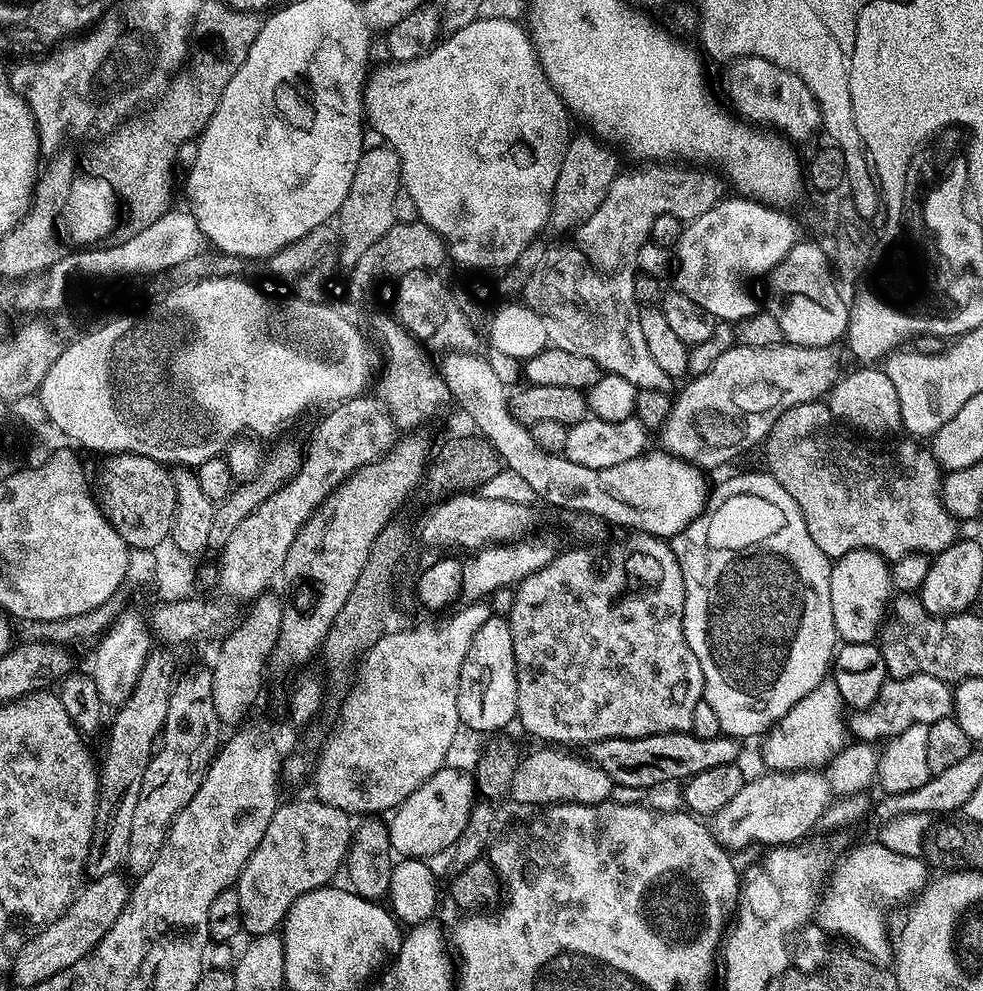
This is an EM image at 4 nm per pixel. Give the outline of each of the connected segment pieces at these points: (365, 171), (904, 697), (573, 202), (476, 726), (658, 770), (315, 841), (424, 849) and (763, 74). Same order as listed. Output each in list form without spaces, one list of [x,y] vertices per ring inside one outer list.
[[[383,146],[376,149],[365,149],[358,162],[358,170],[354,170],[354,182],[350,182],[350,190],[342,202],[338,213],[338,239],[340,241],[340,264],[350,270],[396,224],[394,218],[394,198],[402,190],[402,173],[400,159],[393,148]]]
[[[930,674],[889,678],[884,681],[882,690],[878,690],[878,698],[874,698],[869,708],[853,711],[851,715],[846,720],[847,731],[857,741],[884,742],[906,730],[906,726],[929,725],[949,719],[952,716],[952,688],[945,681],[930,678]]]
[[[573,135],[566,146],[562,166],[558,170],[558,182],[554,182],[552,191],[551,227],[575,229],[594,210],[598,210],[618,174],[616,156],[612,153],[615,151],[604,140],[588,135]]]
[[[493,614],[490,618],[486,618],[486,622],[482,622],[482,626],[478,626],[478,634],[474,634],[474,638],[470,638],[470,650],[466,650],[466,662],[462,662],[462,674],[458,678],[458,714],[460,715],[460,723],[465,729],[469,728],[472,732],[496,732],[492,734],[500,734],[508,723],[517,719],[516,707],[518,706],[518,678],[516,677],[516,663],[514,662],[514,638],[510,638],[510,626],[507,619],[503,615]]]
[[[663,732],[642,738],[606,738],[587,745],[586,756],[598,765],[612,780],[613,785],[642,787],[653,790],[659,784],[671,780],[686,782],[702,770],[714,770],[714,766],[735,764],[741,758],[741,741],[734,736],[695,736],[690,732]]]
[[[309,798],[309,800],[292,800],[289,804],[281,803],[276,809],[274,818],[270,818],[270,826],[262,834],[262,842],[250,854],[240,877],[236,879],[235,889],[238,894],[240,907],[240,926],[249,937],[261,936],[267,932],[275,931],[283,925],[290,906],[302,894],[312,892],[315,888],[331,885],[345,863],[345,856],[352,841],[354,829],[349,813],[338,810],[326,802]]]
[[[451,766],[440,768],[391,813],[392,821],[386,824],[391,851],[400,858],[432,858],[435,852],[447,853],[466,830],[473,803],[473,777]]]
[[[737,56],[735,60],[727,65],[724,72],[724,92],[728,95],[728,100],[732,103],[731,111],[739,119],[753,126],[767,126],[783,134],[789,141],[808,140],[815,134],[816,128],[821,127],[822,113],[818,102],[814,98],[812,91],[802,82],[798,74],[778,66],[761,56]]]

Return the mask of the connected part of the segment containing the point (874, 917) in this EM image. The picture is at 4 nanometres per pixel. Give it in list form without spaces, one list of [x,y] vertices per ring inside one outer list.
[[[879,842],[860,844],[835,861],[824,886],[822,902],[816,905],[816,916],[822,918],[825,932],[837,932],[872,963],[887,965],[894,956],[894,940],[890,932],[888,936],[888,920],[880,904],[900,904],[919,896],[929,883],[928,872],[929,865],[920,856],[898,854]]]

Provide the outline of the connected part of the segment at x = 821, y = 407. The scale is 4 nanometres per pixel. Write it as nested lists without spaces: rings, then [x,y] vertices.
[[[811,400],[790,406],[786,414],[774,422],[762,445],[768,459],[767,471],[798,502],[806,530],[814,538],[814,546],[830,558],[839,558],[854,550],[870,550],[891,562],[911,552],[935,554],[956,543],[958,520],[948,512],[941,496],[942,469],[927,443],[916,438],[893,439],[893,444],[867,444],[851,440],[839,432],[837,421],[827,403]]]

